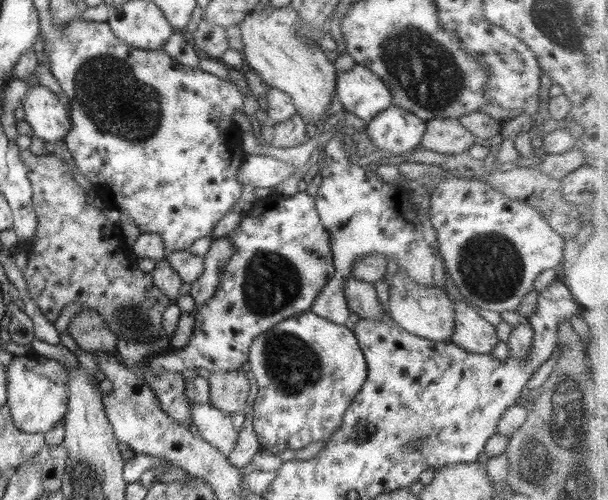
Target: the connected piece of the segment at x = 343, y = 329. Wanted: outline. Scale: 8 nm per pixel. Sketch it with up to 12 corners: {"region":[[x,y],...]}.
{"region":[[311,310],[249,349],[253,430],[327,441],[367,378],[354,331]]}

